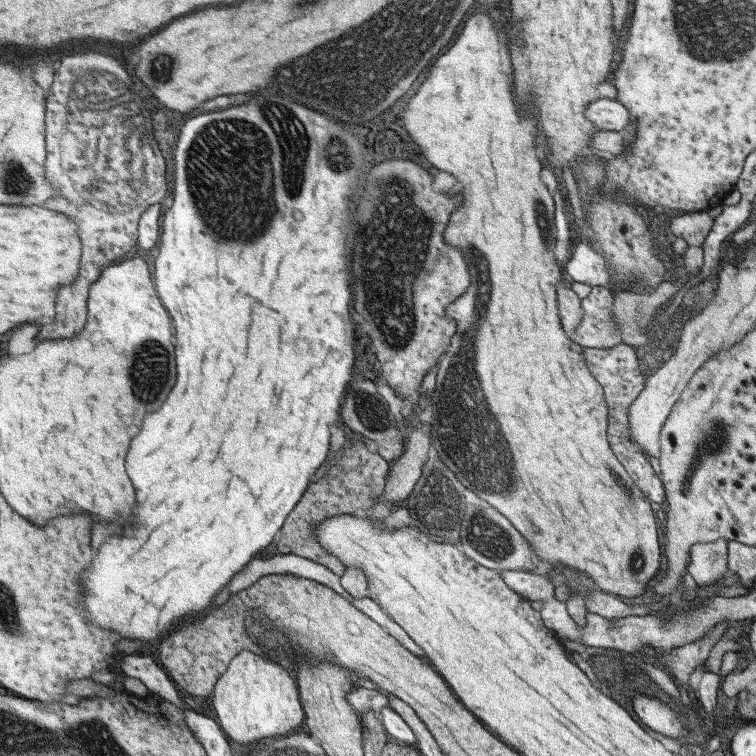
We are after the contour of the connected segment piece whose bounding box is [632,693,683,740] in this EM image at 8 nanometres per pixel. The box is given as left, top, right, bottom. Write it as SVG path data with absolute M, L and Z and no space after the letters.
M641 693L633 700L632 710L643 724L651 730L667 737L678 740L677 736L683 734L683 726L677 716L667 708L655 695Z

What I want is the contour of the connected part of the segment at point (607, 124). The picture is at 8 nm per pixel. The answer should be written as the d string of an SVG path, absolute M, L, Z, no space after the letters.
M599 98L586 105L583 115L597 127L597 130L617 131L620 130L617 122L621 120L621 114L627 116L625 108L616 99Z

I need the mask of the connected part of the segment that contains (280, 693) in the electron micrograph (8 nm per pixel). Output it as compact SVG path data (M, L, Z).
M241 649L237 655L229 659L227 670L223 676L219 676L218 684L209 694L211 706L217 716L217 724L221 730L239 744L259 744L261 740L282 737L295 732L295 728L301 724L301 718L305 716L301 698L297 698L297 688L293 678L289 676L287 669L275 664L272 659L261 657L250 650Z

